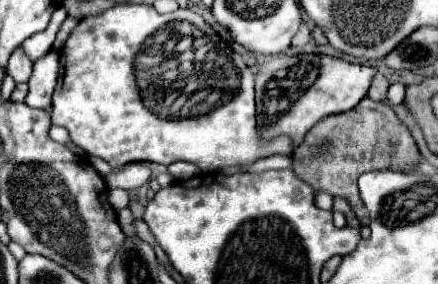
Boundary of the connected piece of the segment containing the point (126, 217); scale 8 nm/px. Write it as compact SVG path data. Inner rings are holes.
M128 208L118 210L118 222L120 222L122 230L124 230L128 236L134 234L134 226L132 226L132 212L130 212Z

